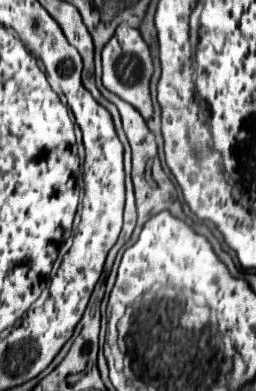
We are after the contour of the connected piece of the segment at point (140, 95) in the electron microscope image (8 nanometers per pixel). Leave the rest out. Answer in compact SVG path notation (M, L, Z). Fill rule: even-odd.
M120 24L114 32L114 36L108 40L108 44L102 50L102 84L106 90L120 96L124 102L132 104L144 118L152 116L152 100L150 100L150 78L152 78L152 58L150 48L142 40L140 32L136 28L130 28L128 24Z

